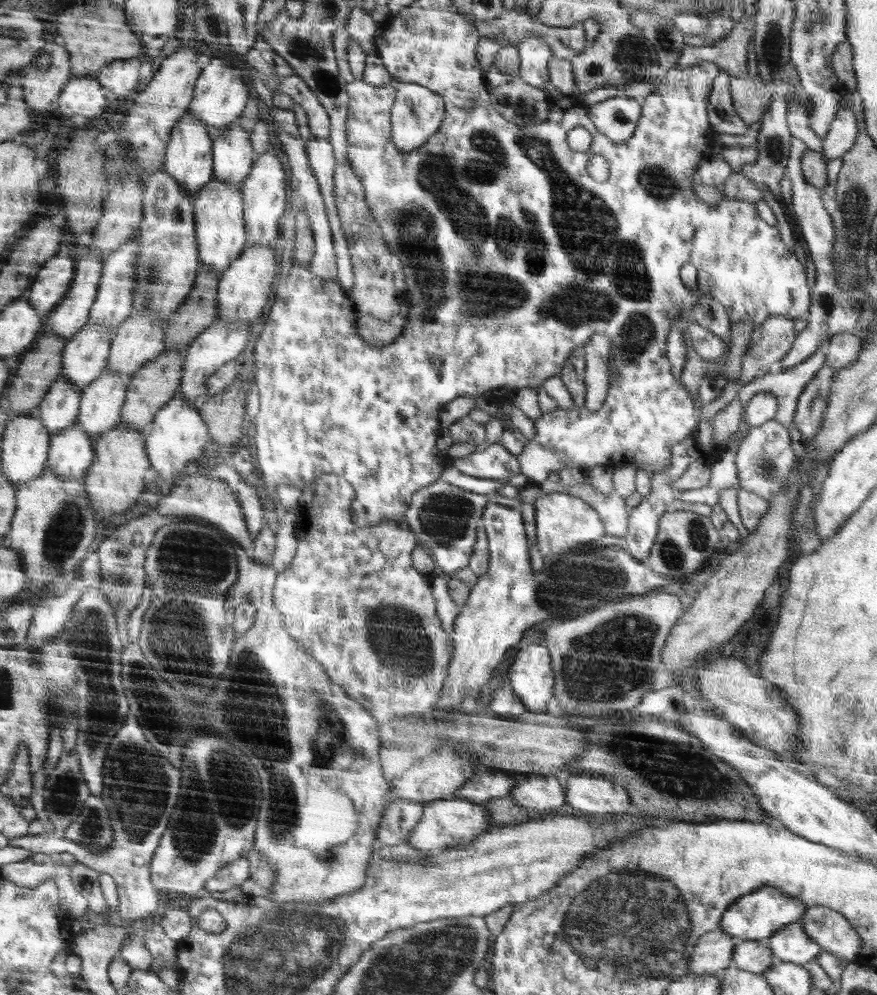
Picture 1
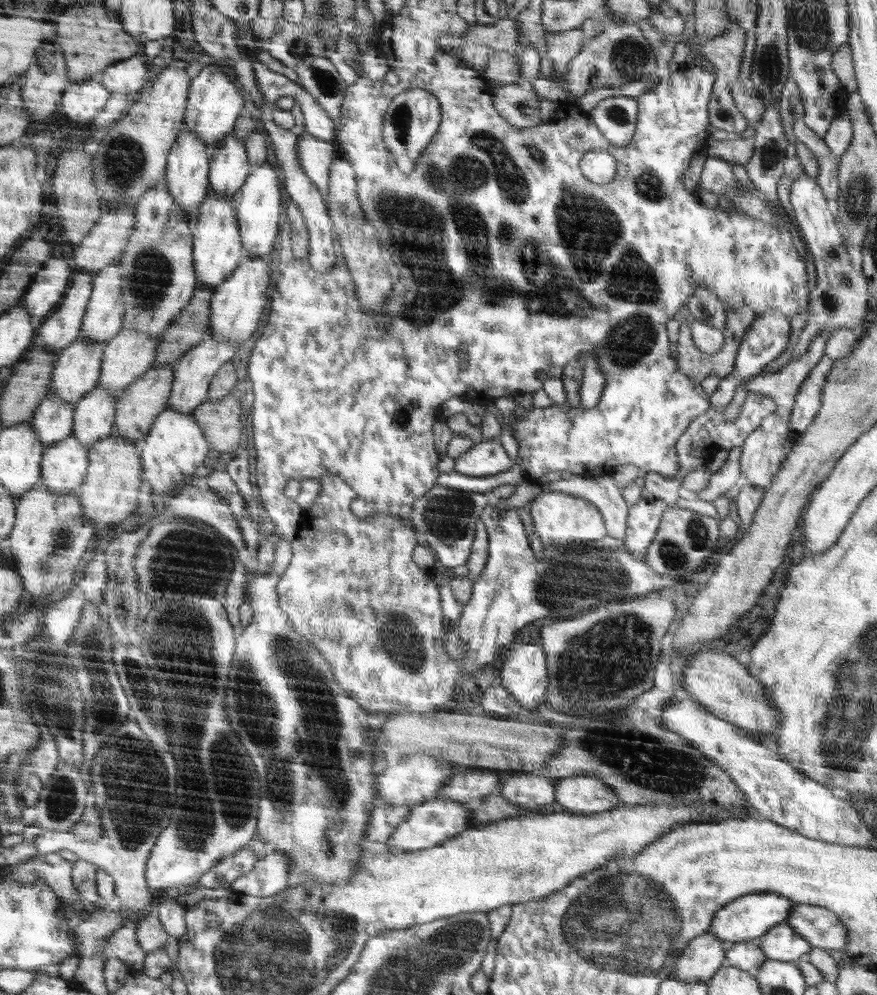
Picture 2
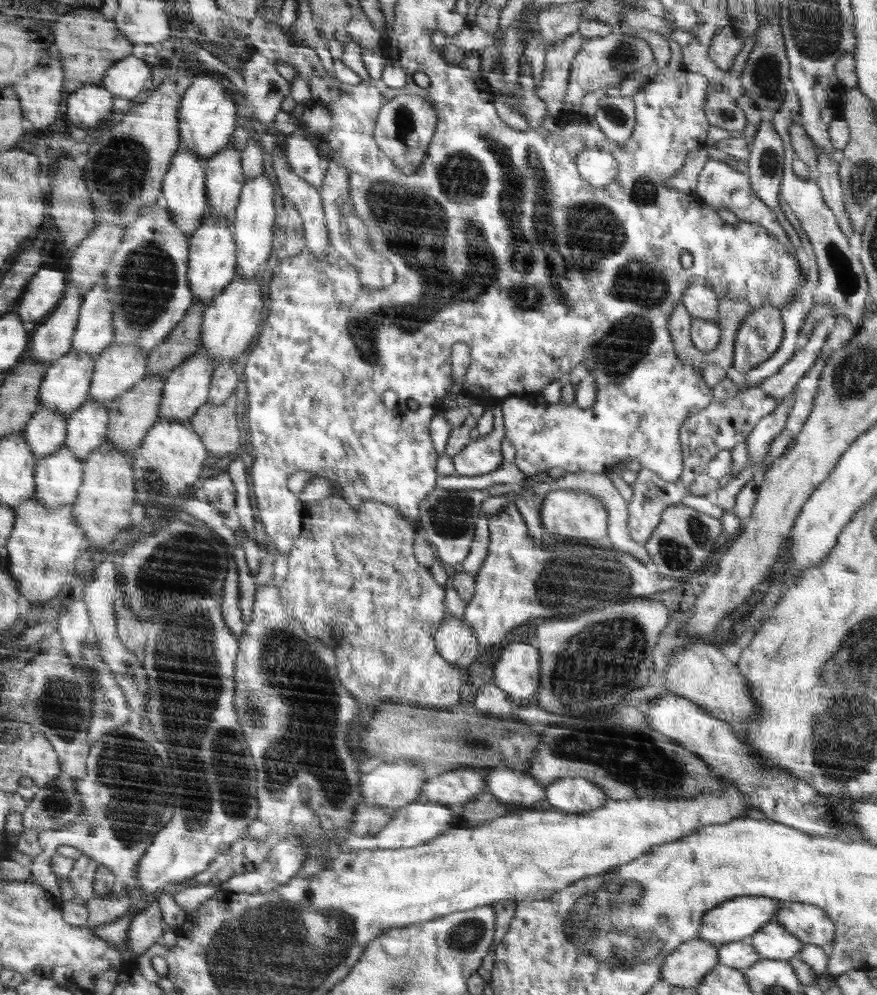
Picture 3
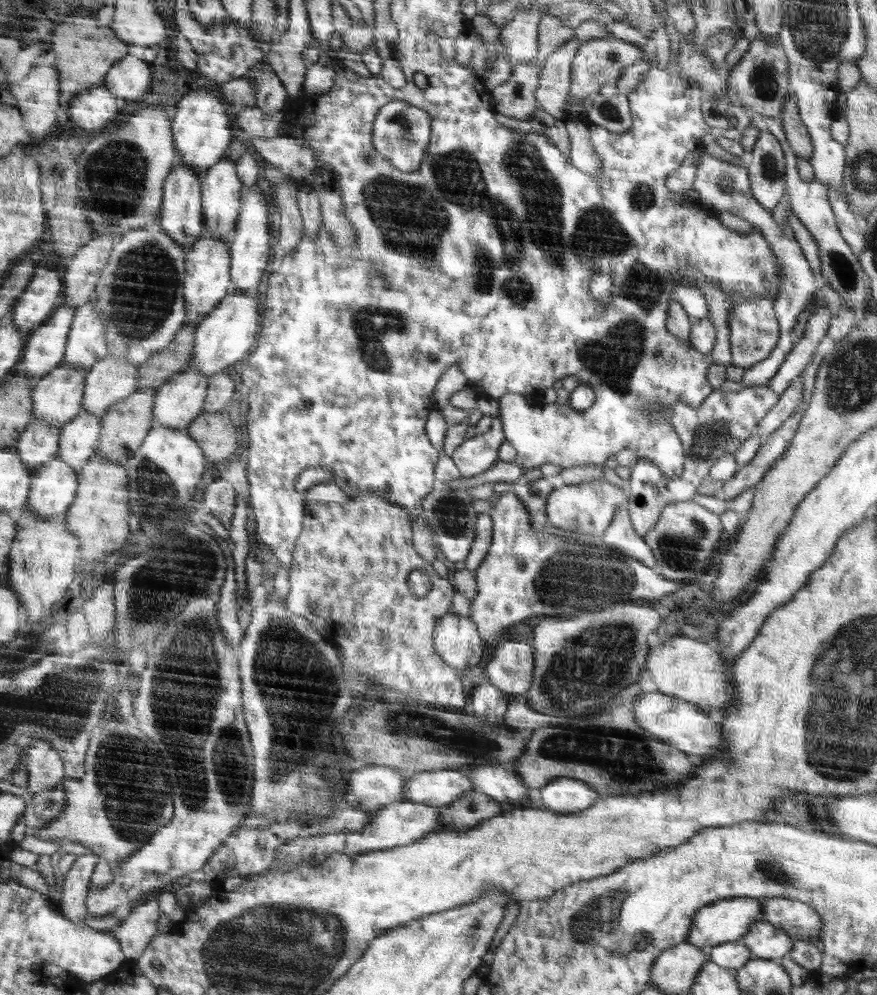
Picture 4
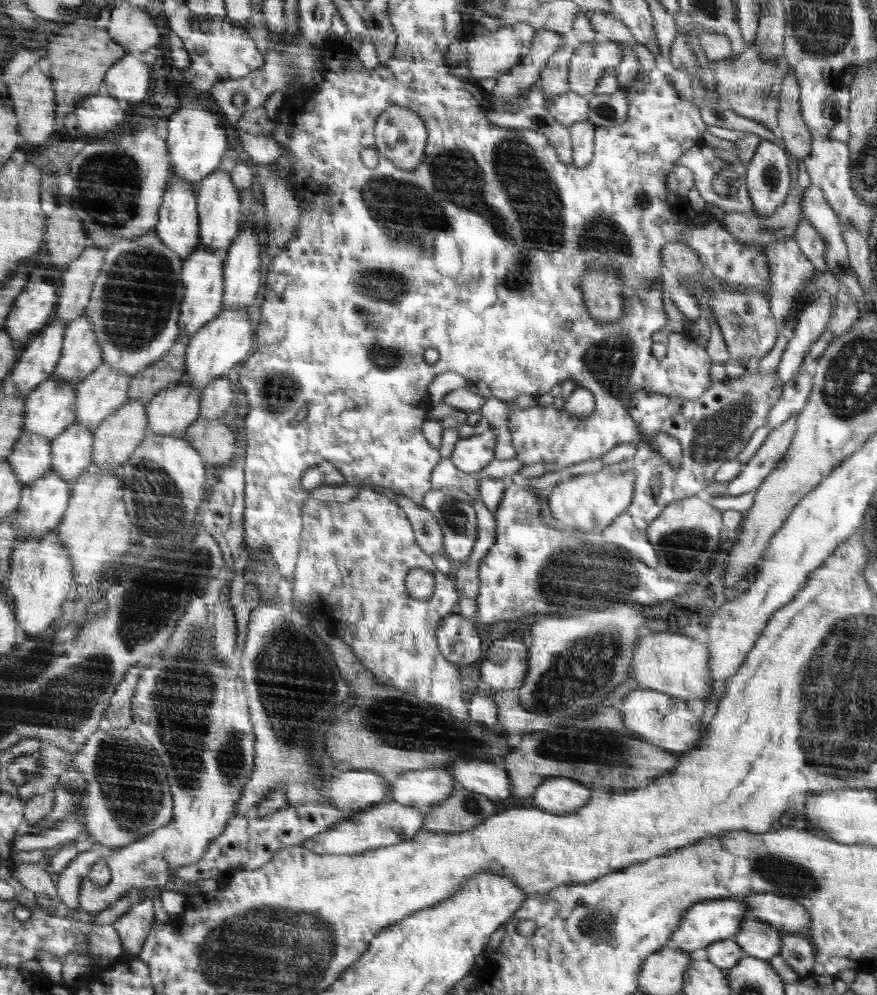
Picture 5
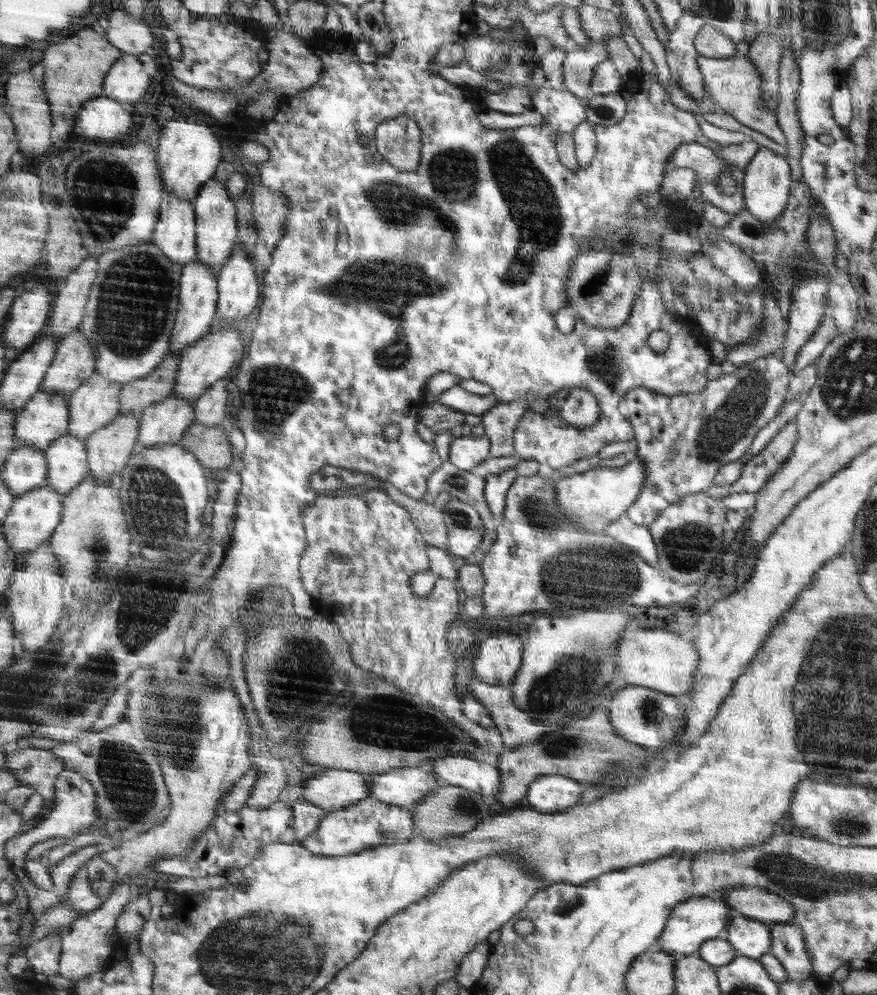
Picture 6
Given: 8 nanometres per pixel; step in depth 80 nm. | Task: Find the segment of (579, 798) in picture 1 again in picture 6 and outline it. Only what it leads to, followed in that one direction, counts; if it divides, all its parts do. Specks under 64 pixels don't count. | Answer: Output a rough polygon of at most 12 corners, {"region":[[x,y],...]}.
{"region":[[542,775],[527,792],[541,813],[562,812],[579,802],[586,784]]}

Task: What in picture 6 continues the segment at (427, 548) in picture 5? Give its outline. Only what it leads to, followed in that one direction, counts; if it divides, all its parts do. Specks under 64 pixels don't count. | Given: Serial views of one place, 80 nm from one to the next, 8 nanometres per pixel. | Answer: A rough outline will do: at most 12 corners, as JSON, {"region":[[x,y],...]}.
{"region":[[388,482],[382,486],[406,509],[427,546],[447,550],[443,506],[448,493],[433,502],[418,500]]}

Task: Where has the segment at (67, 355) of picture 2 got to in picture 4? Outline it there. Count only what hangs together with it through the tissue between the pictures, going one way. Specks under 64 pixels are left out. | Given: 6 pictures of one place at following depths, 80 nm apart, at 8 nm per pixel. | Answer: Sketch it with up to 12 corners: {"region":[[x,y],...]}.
{"region":[[63,362],[33,390],[35,418],[64,428],[84,410],[90,371]]}

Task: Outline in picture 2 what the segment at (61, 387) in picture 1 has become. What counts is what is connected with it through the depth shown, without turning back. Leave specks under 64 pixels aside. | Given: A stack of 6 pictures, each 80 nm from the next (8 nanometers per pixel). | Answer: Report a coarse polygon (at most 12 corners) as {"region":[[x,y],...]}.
{"region":[[55,392],[33,425],[46,449],[73,436],[77,408]]}

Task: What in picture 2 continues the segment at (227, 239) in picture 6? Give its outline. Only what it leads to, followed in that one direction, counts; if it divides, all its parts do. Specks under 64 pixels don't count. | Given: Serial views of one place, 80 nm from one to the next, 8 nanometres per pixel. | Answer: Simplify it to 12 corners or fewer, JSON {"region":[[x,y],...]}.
{"region":[[244,140],[212,144],[210,190],[234,198],[251,174]]}

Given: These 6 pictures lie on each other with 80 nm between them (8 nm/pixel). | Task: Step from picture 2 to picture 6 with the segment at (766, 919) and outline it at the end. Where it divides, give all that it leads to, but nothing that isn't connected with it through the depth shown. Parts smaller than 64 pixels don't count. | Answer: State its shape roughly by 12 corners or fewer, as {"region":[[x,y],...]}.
{"region":[[713,897],[672,907],[652,948],[678,960],[723,935],[733,910]]}

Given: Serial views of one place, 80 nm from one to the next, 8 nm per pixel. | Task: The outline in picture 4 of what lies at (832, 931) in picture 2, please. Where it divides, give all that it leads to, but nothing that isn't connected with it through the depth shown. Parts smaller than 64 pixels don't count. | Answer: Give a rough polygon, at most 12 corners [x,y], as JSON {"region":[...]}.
{"region":[[763,900],[762,920],[819,944],[821,918],[802,902]]}

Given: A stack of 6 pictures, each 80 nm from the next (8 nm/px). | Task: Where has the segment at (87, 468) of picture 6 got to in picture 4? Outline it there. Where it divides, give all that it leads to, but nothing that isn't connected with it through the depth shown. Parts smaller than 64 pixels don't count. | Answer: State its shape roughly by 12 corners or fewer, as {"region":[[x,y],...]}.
{"region":[[83,410],[63,428],[57,457],[80,475],[99,454],[103,418]]}

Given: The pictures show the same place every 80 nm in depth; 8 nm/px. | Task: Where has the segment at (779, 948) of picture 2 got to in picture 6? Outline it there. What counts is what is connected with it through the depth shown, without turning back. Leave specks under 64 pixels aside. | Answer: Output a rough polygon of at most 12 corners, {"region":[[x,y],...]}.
{"region":[[732,910],[723,932],[738,954],[759,959],[771,950],[767,923]]}

